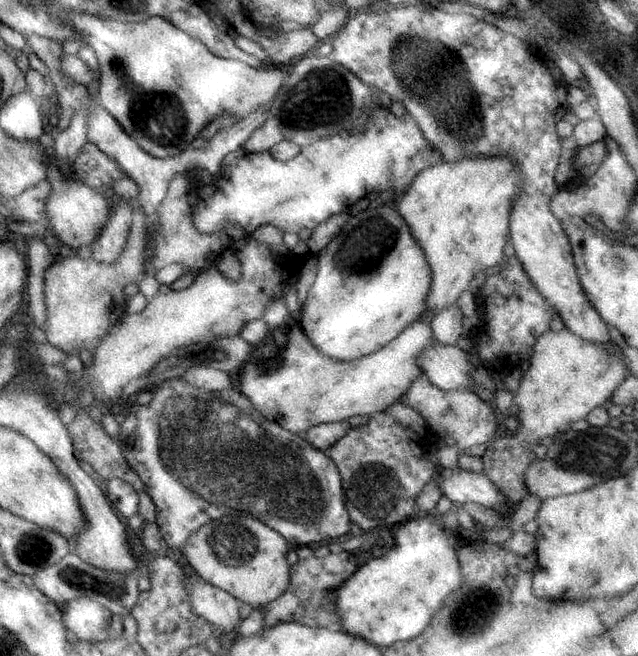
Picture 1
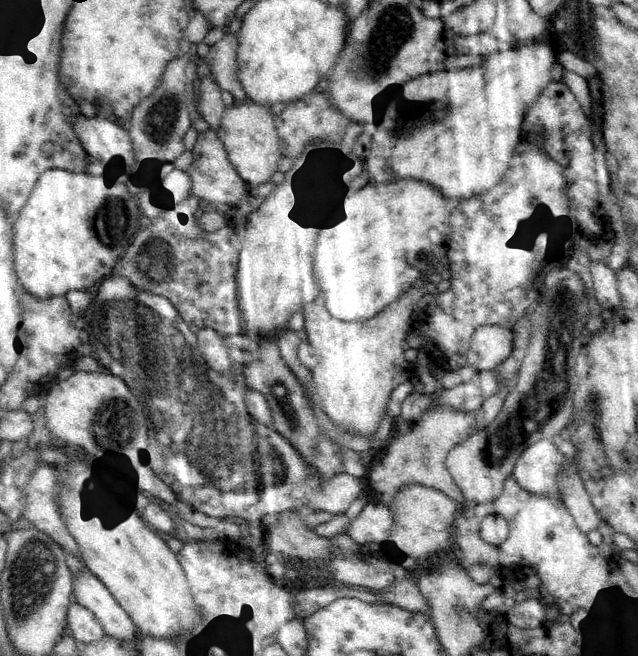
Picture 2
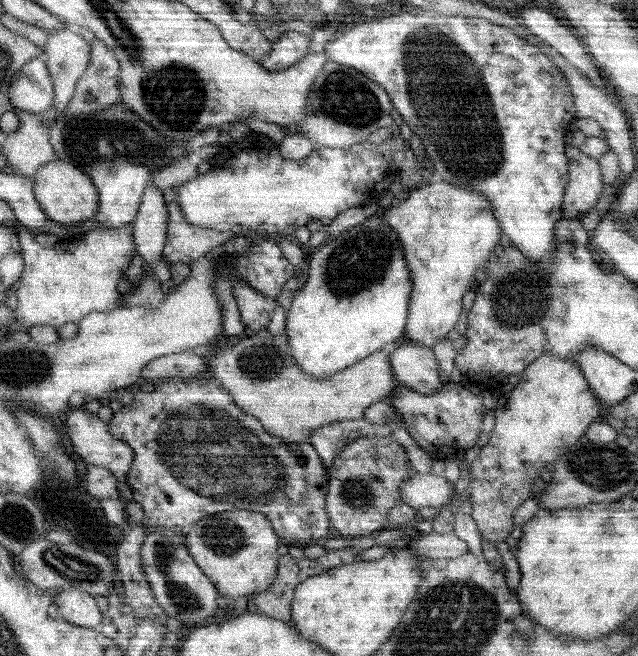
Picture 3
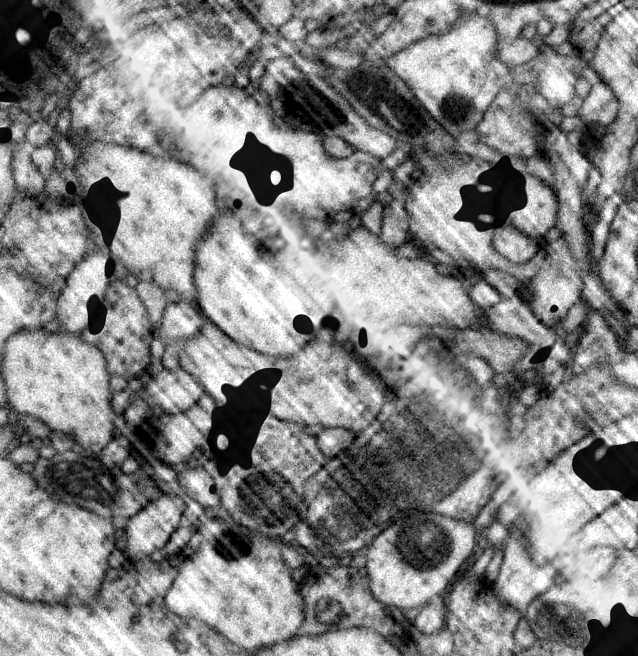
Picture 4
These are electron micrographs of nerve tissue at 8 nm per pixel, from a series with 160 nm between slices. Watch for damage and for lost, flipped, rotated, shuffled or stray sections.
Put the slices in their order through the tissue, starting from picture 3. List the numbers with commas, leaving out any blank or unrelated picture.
3, 1, 4, 2

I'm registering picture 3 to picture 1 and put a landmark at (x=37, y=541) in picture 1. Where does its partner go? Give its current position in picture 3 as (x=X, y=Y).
(x=25, y=524)

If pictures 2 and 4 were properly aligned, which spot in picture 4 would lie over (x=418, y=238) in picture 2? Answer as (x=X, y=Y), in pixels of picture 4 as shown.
(x=235, y=235)

